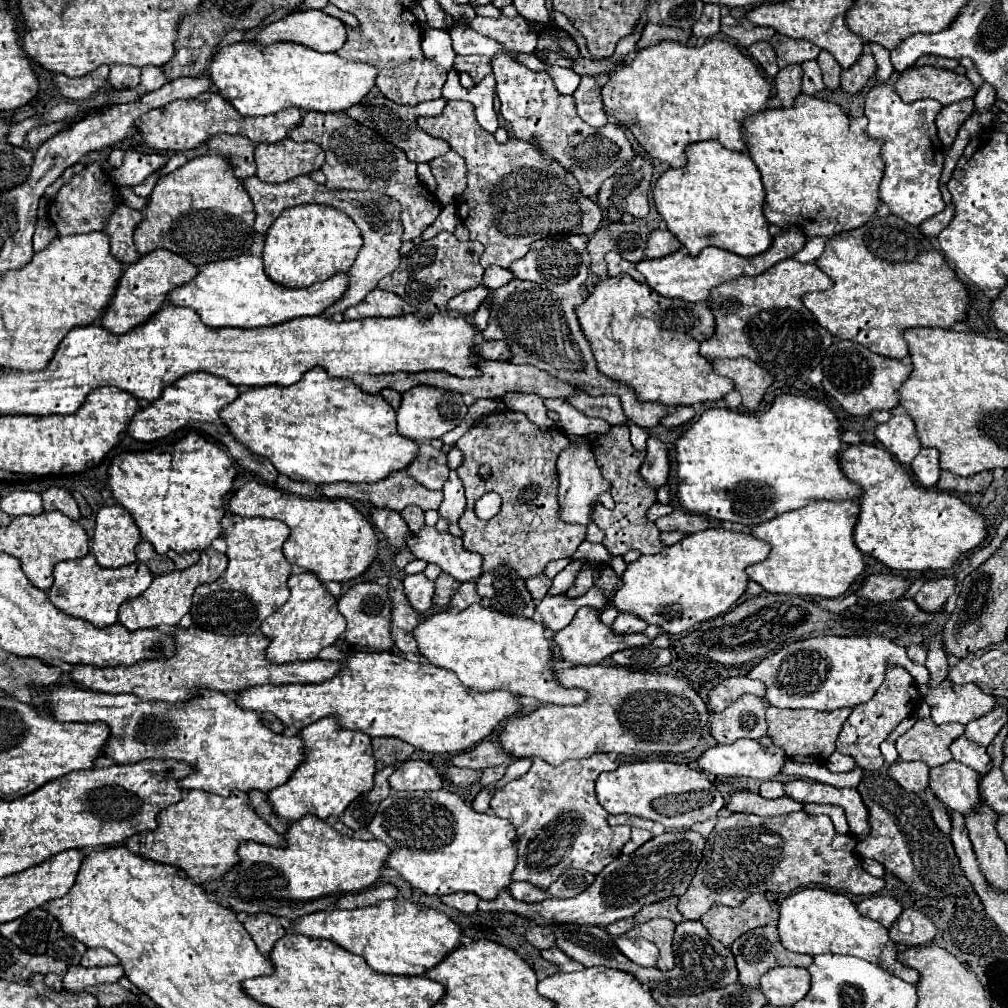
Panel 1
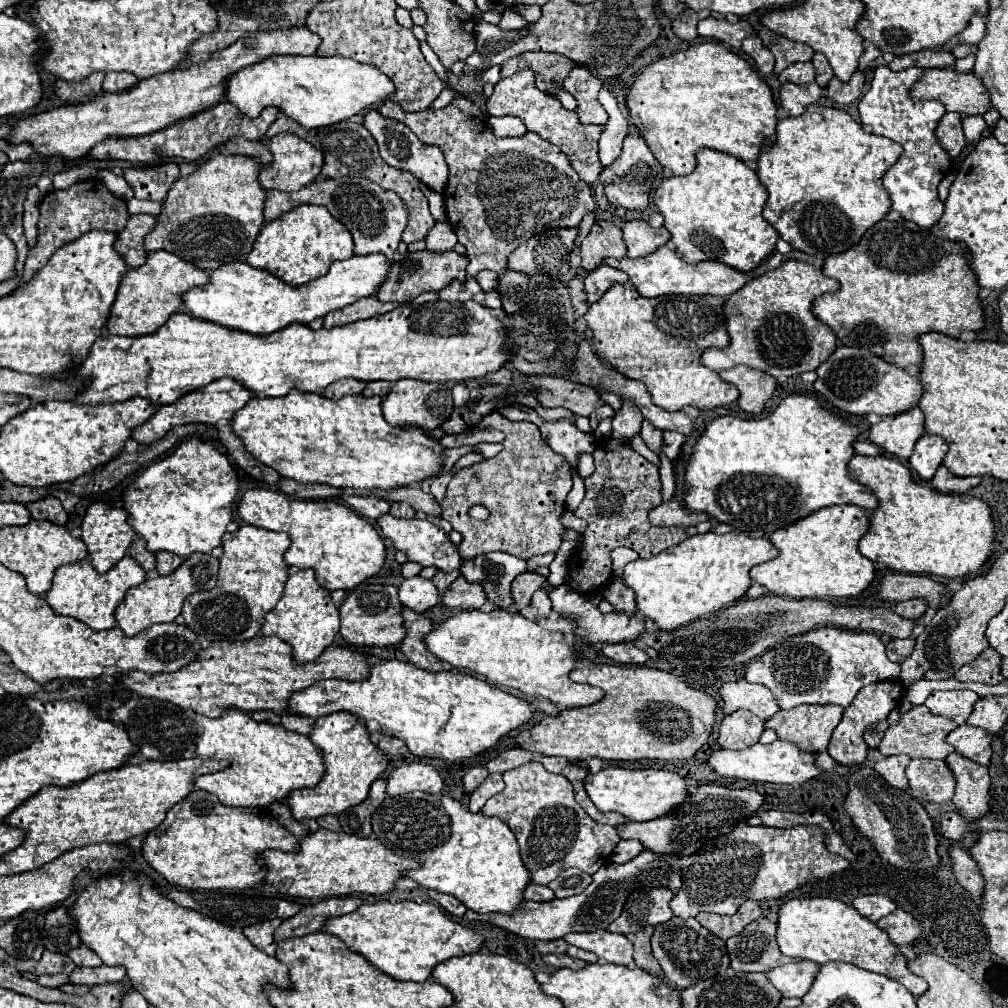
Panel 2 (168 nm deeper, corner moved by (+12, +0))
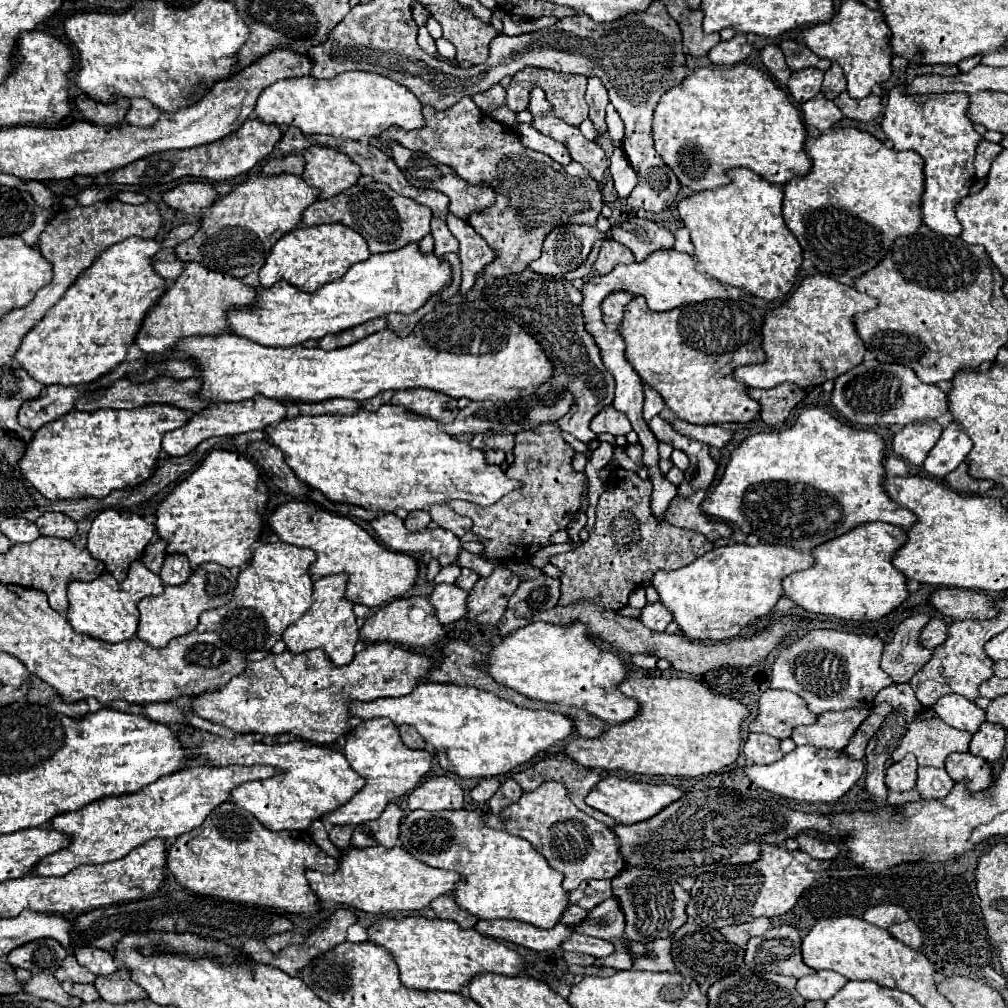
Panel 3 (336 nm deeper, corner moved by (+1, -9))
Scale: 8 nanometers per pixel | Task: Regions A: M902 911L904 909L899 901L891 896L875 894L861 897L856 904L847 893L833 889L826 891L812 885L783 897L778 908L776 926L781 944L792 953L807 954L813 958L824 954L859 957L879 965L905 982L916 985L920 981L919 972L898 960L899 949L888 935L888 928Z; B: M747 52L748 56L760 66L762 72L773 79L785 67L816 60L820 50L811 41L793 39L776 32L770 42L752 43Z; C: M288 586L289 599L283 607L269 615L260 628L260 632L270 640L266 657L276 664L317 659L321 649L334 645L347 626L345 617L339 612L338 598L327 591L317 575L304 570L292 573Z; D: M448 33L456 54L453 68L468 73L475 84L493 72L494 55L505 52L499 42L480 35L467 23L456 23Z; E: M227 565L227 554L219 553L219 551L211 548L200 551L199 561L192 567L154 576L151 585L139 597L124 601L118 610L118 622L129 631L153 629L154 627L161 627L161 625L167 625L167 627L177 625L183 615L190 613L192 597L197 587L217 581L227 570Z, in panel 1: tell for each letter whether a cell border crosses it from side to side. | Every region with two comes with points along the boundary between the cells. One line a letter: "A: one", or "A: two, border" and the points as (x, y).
A: two, border (856, 904), (856, 908), (861, 914), (873, 918), (887, 928)
B: two, border (770, 42), (775, 56), (779, 70)
C: one
D: two, border (456, 56), (459, 54), (483, 54), (491, 58)
E: one

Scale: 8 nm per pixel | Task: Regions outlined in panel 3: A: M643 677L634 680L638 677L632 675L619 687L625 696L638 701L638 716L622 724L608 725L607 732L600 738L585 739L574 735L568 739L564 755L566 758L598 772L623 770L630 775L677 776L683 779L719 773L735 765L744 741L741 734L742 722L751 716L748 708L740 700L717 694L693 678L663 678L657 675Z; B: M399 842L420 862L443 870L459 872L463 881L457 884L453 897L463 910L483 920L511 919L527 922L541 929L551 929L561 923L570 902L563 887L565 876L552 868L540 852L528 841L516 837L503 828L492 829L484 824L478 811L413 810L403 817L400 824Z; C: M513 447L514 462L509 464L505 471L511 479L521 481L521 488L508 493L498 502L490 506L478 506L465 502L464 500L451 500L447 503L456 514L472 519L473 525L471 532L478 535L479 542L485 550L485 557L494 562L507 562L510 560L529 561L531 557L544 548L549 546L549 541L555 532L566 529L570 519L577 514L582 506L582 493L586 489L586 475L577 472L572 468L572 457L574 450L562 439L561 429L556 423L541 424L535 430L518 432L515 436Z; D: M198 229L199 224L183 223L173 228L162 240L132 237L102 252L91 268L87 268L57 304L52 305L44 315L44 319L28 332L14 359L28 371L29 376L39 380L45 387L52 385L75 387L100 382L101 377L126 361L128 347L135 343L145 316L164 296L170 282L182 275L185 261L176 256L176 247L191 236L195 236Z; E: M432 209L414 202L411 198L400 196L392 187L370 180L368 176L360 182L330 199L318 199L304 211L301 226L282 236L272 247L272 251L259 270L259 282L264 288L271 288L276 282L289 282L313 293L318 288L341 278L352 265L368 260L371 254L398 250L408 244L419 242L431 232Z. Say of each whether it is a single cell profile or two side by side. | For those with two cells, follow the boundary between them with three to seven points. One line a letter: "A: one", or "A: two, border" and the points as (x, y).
A: one
B: one
C: one
D: two, border (161, 240), (162, 247), (153, 256), (152, 267), (169, 282)
E: two, border (301, 225), (341, 223), (357, 231), (371, 253)

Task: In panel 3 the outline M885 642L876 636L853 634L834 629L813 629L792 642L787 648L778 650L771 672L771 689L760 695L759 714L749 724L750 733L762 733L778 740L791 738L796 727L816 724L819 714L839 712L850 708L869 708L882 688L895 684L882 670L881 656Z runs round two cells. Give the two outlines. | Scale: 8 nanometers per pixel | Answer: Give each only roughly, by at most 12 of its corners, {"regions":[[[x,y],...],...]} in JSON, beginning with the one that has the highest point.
{"regions":[[[813,629],[778,650],[771,689],[813,714],[895,684],[876,636]],[[769,689],[749,732],[785,740],[818,718],[795,692]]]}

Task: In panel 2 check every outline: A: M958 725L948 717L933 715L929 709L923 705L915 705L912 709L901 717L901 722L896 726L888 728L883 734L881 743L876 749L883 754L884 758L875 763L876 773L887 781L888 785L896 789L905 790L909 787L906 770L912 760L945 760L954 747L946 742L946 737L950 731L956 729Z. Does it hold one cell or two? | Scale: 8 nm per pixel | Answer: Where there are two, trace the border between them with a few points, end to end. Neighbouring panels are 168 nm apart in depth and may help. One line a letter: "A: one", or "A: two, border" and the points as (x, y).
A: two, border (884, 757), (902, 753), (906, 754), (911, 760)

